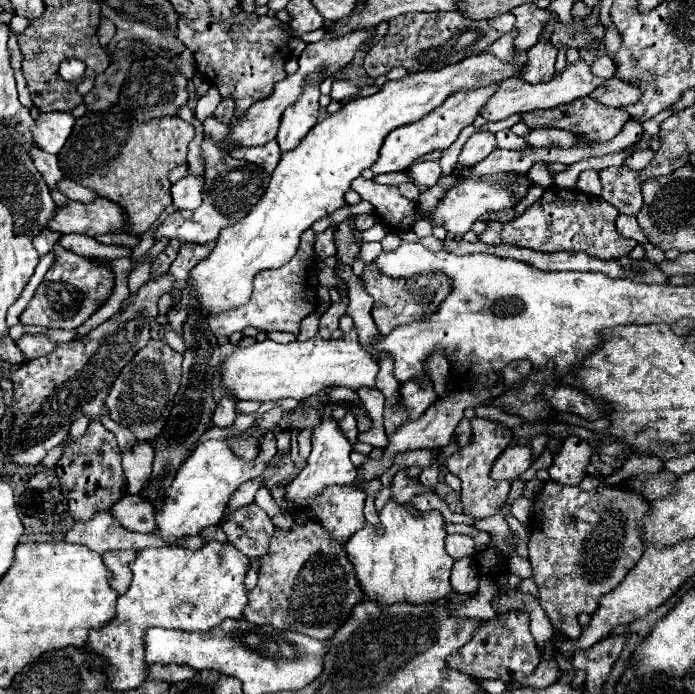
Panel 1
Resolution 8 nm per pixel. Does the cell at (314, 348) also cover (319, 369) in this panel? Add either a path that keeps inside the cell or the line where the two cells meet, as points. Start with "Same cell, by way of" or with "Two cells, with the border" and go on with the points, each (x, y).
Same cell, by way of (316, 359)

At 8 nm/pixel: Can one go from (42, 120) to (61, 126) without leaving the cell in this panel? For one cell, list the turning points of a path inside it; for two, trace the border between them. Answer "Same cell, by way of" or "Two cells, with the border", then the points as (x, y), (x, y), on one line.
Same cell, by way of (51, 121)

